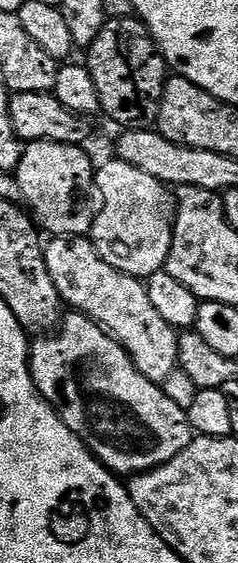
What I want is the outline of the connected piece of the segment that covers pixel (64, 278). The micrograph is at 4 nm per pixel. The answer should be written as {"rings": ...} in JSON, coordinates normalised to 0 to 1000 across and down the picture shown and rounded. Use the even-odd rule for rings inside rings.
{"rings":[[[231,423],[189,440],[197,456],[197,478],[223,494],[223,501],[248,517],[248,529],[269,542],[294,544],[311,552],[340,554],[374,567],[395,568],[437,590],[479,604],[500,606],[534,627],[550,631],[550,641],[567,655],[609,671],[626,671],[647,682],[681,684],[710,664],[739,659],[752,645],[752,600],[756,591],[693,572],[626,536],[613,503],[588,492],[546,490],[500,483],[458,465],[424,458],[424,451],[399,442],[395,433],[366,423]]]}

